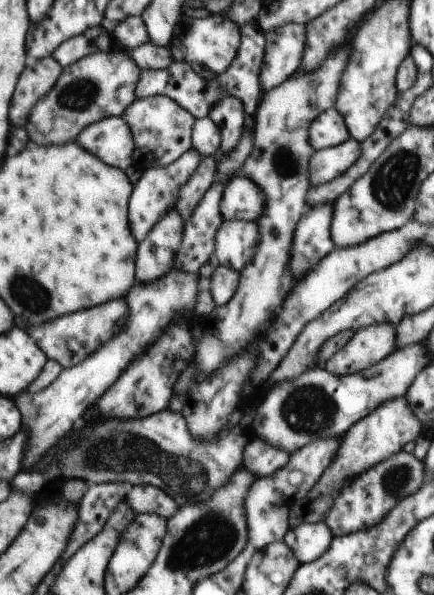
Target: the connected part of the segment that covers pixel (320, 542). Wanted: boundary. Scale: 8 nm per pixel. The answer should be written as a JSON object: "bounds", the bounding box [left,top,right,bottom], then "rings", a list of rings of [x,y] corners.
{"bounds":[284,522,334,564],"rings":[[[304,522],[290,528],[284,536],[287,546],[301,564],[317,560],[329,547],[334,537],[324,522]]]}

